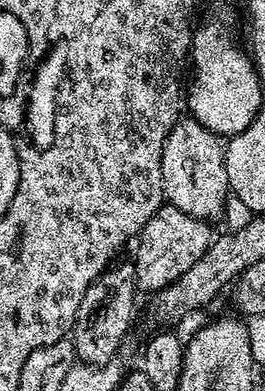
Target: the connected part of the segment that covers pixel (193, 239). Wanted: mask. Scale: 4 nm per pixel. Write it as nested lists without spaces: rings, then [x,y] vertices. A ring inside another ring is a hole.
[[[167,204],[160,207],[154,216],[141,228],[136,246],[136,285],[141,291],[155,292],[166,288],[182,276],[210,248],[214,237],[209,223],[203,218],[189,218],[186,212]]]

